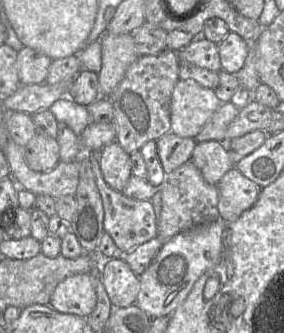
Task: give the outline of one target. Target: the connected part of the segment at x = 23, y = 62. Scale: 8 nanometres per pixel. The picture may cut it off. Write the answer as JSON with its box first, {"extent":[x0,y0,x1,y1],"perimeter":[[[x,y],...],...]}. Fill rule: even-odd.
{"extent":[16,46,52,85],"perimeter":[[[24,46],[17,52],[16,61],[21,84],[31,85],[45,82],[52,59]]]}

